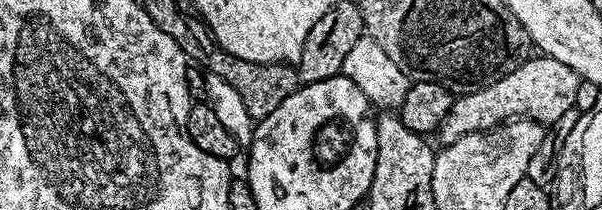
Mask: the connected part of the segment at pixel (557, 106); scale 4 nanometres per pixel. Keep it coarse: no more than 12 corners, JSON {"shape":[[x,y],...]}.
{"shape":[[526,57],[487,88],[454,97],[448,144],[514,116],[550,124],[572,111],[580,76]]}

